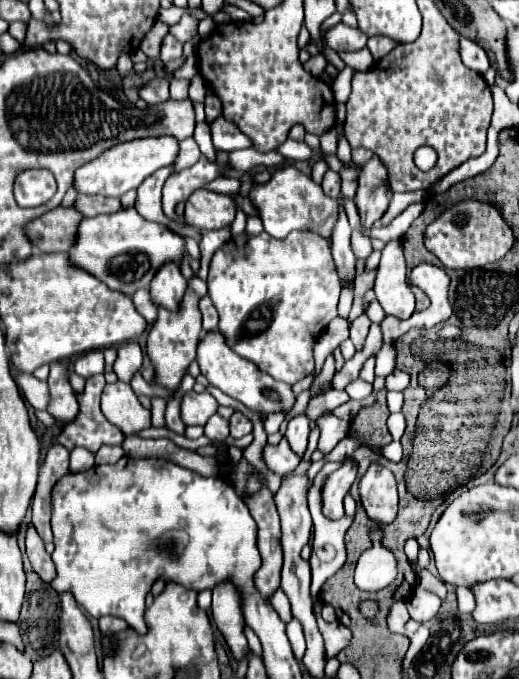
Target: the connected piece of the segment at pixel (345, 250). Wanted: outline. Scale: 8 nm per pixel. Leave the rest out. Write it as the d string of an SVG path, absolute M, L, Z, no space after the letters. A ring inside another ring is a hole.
M339 199L339 217L331 237L331 251L333 259L341 277L341 283L347 279L355 279L355 253L351 253L351 227L345 215L345 209Z

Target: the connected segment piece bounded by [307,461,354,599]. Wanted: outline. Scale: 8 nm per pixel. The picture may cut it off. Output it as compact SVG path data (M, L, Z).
M345 461L325 463L315 477L307 494L308 508L313 520L313 553L311 553L311 559L309 559L309 563L311 563L311 575L313 575L313 579L311 579L311 595L313 595L313 599L319 595L323 583L325 583L331 575L335 575L335 573L341 569L341 565L345 563L345 543L343 543L343 537L345 537L347 527L353 523L354 516L350 517L345 515L342 519L339 519L339 521L329 521L327 517L323 517L321 512L322 484L327 475L339 469L344 462Z

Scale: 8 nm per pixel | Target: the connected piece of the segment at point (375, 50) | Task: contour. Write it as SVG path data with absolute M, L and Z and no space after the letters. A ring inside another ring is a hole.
M381 35L369 37L369 41L367 41L367 47L369 47L369 51L371 51L371 55L373 55L375 61L379 61L381 57L385 57L391 49L395 49L395 45L397 45L397 41L393 41L389 37L381 37Z

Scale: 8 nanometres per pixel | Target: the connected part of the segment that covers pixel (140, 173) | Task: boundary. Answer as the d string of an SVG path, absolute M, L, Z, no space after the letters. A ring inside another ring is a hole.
M167 135L119 143L119 145L113 145L111 149L103 151L97 159L79 167L75 171L73 185L79 193L85 193L85 195L103 193L107 197L121 197L123 193L137 189L143 183L143 179L153 175L157 169L171 165L177 157L177 151L179 151L179 141L175 141L175 137L167 137Z

